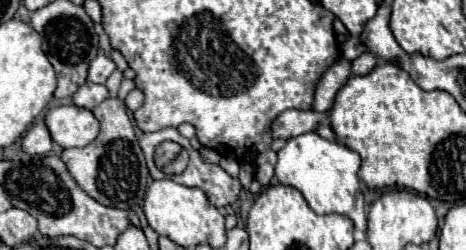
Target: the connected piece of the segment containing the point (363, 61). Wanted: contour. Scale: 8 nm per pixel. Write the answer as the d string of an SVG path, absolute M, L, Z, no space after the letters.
M365 52L365 54L361 54L357 60L353 60L353 64L351 64L351 70L353 70L353 74L355 76L365 76L365 74L369 74L375 66L377 66L377 56L373 56L373 54L369 54L369 52Z

